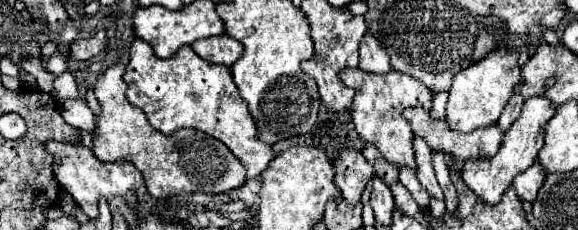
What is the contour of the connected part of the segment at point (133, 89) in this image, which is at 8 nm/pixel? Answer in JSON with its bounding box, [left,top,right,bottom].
[124,38,272,178]

